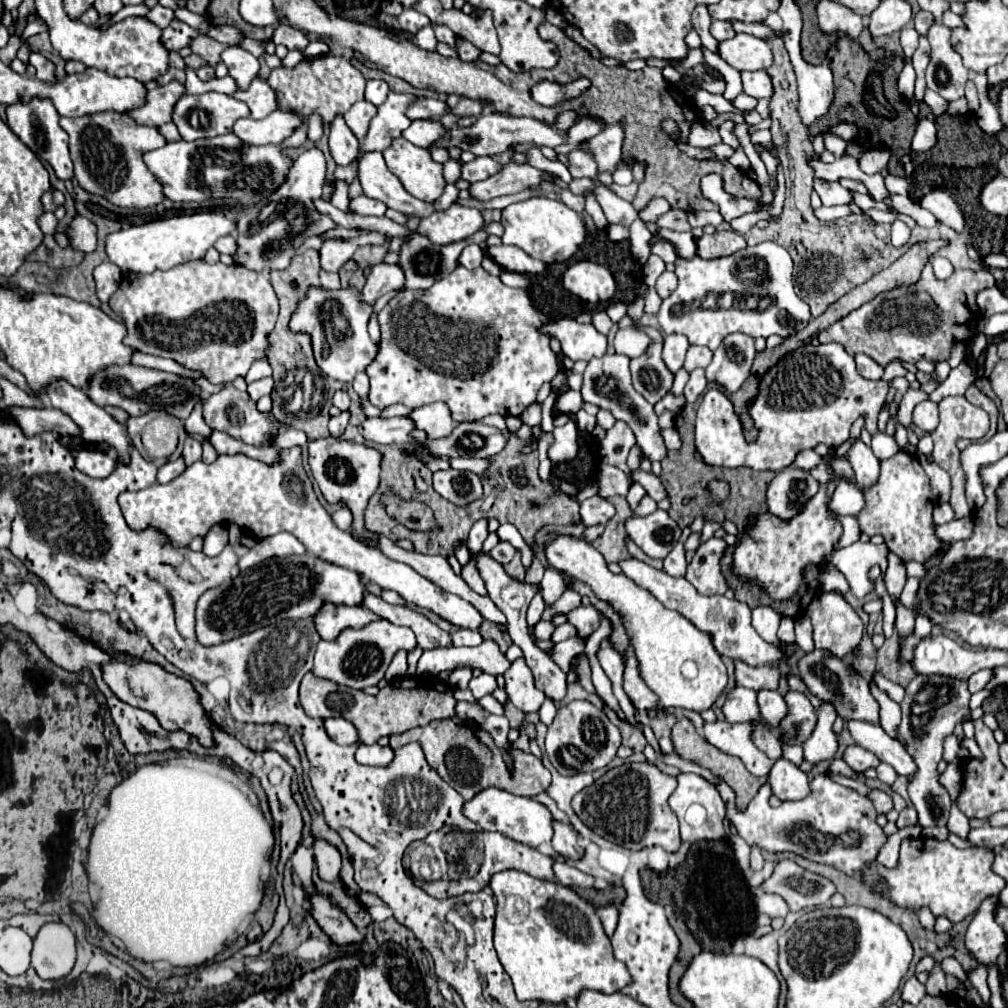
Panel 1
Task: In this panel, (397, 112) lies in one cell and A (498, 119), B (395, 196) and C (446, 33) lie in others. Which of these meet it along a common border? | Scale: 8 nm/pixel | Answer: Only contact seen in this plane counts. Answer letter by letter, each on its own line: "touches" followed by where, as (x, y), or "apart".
A: apart
B: touches (371, 151)
C: apart

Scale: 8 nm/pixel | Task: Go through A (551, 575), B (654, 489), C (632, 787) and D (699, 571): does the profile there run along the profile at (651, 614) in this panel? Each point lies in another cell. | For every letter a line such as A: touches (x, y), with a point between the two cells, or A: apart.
A: touches (557, 569)
B: apart
C: apart
D: apart

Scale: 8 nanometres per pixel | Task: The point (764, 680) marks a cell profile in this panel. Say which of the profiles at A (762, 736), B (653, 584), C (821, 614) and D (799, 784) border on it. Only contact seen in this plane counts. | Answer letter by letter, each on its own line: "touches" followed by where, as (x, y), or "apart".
A: apart
B: touches (756, 666)
C: apart
D: apart

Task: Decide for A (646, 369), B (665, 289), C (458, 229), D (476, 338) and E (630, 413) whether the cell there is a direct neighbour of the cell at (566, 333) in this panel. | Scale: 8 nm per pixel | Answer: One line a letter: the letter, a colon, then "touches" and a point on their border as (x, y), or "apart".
A: apart
B: apart
C: apart
D: touches (544, 330)
E: touches (599, 357)

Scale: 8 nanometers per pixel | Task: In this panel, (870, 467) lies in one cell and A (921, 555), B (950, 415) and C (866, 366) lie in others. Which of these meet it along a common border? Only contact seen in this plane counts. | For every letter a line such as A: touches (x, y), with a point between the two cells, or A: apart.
A: touches (876, 478)
B: apart
C: apart

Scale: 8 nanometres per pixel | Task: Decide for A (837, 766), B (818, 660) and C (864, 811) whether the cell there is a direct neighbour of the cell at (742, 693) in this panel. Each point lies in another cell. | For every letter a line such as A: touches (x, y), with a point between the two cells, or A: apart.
A: apart
B: apart
C: apart

